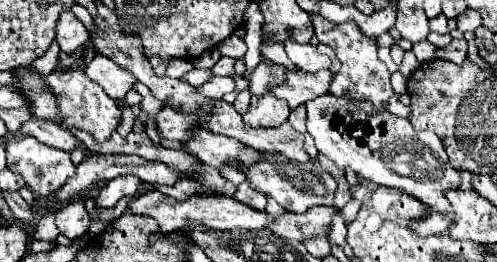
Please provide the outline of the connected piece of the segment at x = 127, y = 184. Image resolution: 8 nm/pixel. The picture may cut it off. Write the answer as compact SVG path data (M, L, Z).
M120 175L112 181L106 183L106 187L98 195L98 205L102 207L114 207L124 195L136 195L140 185L144 181L138 179L136 175Z

